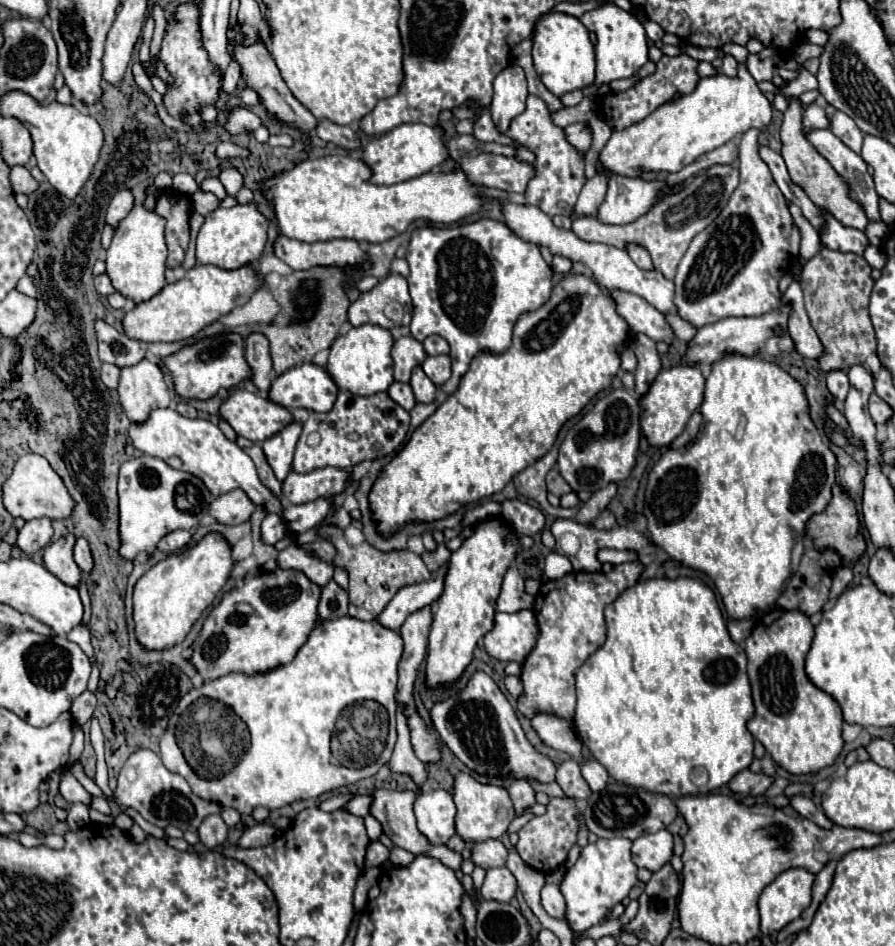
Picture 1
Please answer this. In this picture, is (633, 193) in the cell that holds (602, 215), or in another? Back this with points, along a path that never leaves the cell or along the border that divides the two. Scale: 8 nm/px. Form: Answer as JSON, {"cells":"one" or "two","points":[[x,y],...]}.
{"cells":"one","points":[[634,205]]}

